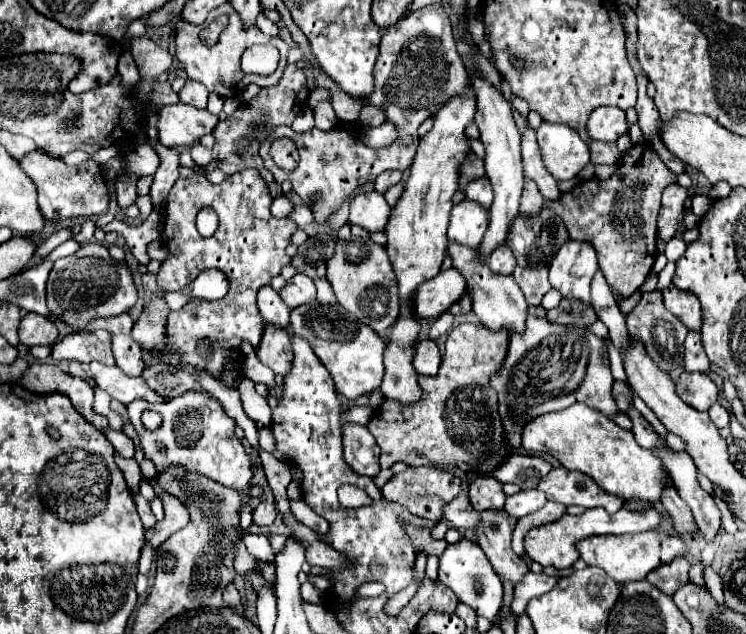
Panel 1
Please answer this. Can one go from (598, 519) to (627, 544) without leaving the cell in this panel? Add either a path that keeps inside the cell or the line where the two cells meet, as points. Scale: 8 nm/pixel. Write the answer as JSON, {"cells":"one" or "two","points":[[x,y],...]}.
{"cells":"two","points":[[580,557],[579,551],[577,551],[576,548],[576,544],[579,541],[586,539],[587,537],[603,536],[608,534],[635,534],[653,530]]}

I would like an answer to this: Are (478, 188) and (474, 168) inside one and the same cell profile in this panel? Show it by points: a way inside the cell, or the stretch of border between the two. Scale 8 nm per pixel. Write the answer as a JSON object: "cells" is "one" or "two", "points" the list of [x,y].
{"cells":"two","points":[[464,192],[465,187],[467,186],[467,183],[469,183],[469,181],[472,181],[473,179],[487,177]]}

